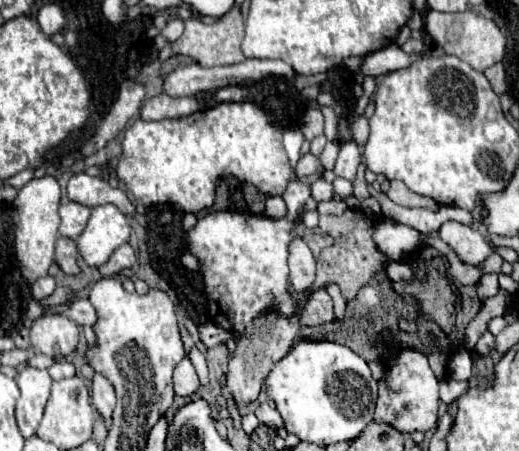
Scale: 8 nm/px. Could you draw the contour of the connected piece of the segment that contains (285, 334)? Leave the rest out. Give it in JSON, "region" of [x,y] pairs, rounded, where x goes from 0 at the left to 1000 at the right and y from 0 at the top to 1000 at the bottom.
{"region":[[[518,692],[518,696],[487,710],[487,718],[480,718],[476,736],[457,754],[457,780],[441,798],[441,825],[437,825],[434,860],[457,900],[472,905],[476,896],[484,896],[499,882],[499,869],[511,856],[514,829],[557,780],[572,741],[576,741],[576,714],[568,705],[565,710],[545,705],[534,692]]]}

